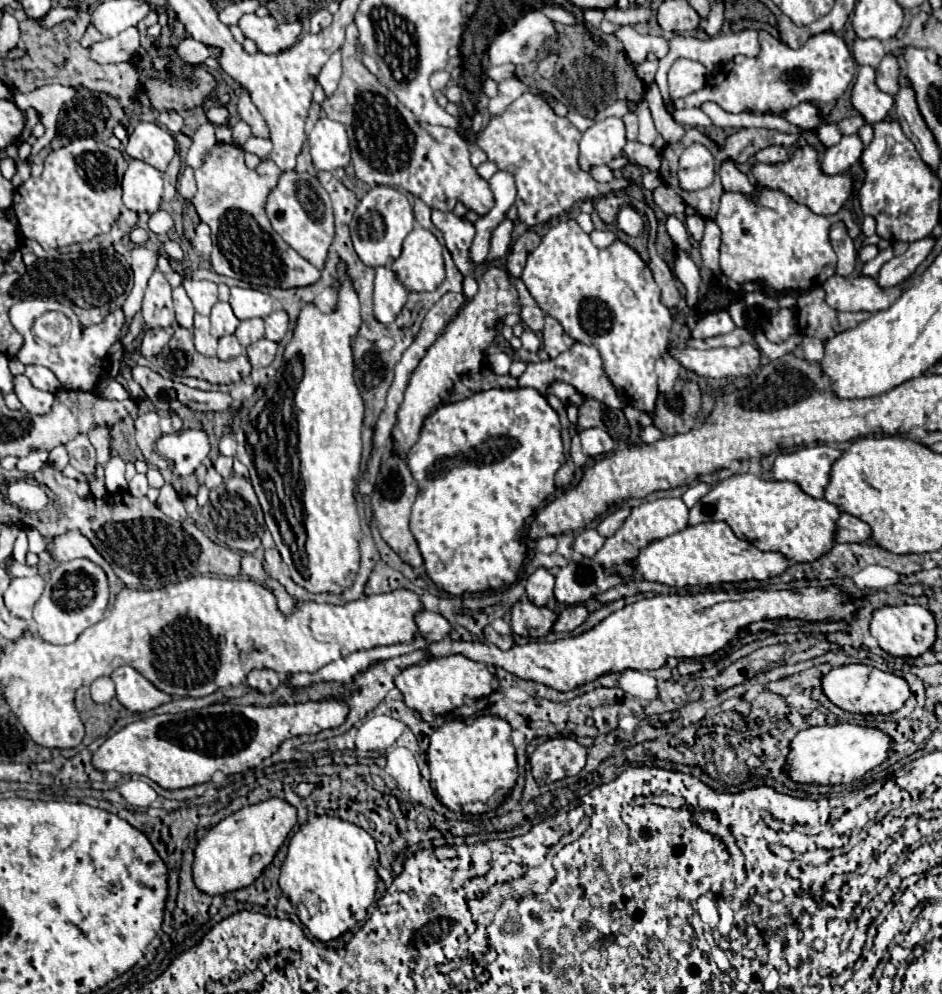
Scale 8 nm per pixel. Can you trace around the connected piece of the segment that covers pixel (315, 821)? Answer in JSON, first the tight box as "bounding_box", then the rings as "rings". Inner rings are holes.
{"bounding_box":[280,816,378,942],"rings":[[[310,816],[298,830],[296,834],[290,838],[288,844],[288,854],[280,866],[280,888],[282,892],[290,898],[292,906],[298,912],[300,922],[322,942],[334,940],[340,934],[344,934],[346,930],[350,930],[354,924],[362,922],[366,918],[366,910],[374,900],[374,892],[376,892],[376,866],[378,866],[378,852],[376,852],[376,844],[374,838],[362,830],[360,826],[346,822],[342,818],[336,816]],[[312,894],[318,896],[320,904],[312,904]]]}

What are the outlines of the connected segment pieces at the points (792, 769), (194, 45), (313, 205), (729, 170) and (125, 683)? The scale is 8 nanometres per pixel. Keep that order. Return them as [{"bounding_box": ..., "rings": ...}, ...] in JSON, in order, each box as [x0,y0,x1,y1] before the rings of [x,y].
[{"bounding_box":[786,724,892,784],"rings":[[[834,724],[814,726],[796,734],[790,744],[786,770],[796,782],[812,784],[850,784],[854,778],[862,778],[868,770],[880,766],[892,752],[892,738],[872,726],[860,724]]]},{"bounding_box":[176,37,221,65],"rings":[[[192,37],[182,40],[177,46],[176,51],[184,62],[192,65],[204,63],[208,57],[217,60],[221,54],[220,48],[204,45]]]},{"bounding_box":[266,172,334,270],"rings":[[[284,172],[266,200],[266,214],[272,228],[282,236],[288,246],[310,260],[318,270],[324,266],[328,246],[334,238],[334,216],[330,196],[320,186],[318,178],[310,176],[308,172]]]},{"bounding_box":[720,160,754,196],"rings":[[[724,160],[720,166],[720,180],[724,190],[734,190],[734,192],[742,192],[746,196],[754,194],[754,184],[750,182],[750,178],[746,174],[742,174],[736,164],[732,160]]]},{"bounding_box":[110,666,172,712],"rings":[[[130,666],[116,668],[110,678],[116,684],[118,702],[130,712],[146,712],[172,700],[172,696],[166,696],[164,692],[154,688],[140,672]]]}]

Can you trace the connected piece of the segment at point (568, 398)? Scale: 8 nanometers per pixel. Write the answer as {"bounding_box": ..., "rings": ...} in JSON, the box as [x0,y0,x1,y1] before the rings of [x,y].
{"bounding_box":[546,382,582,404],"rings":[[[552,382],[552,384],[548,386],[548,392],[546,392],[546,394],[554,394],[554,396],[558,396],[562,402],[566,402],[566,404],[576,404],[576,402],[582,400],[582,394],[580,394],[574,386],[570,386],[570,384],[566,384],[566,382]]]}

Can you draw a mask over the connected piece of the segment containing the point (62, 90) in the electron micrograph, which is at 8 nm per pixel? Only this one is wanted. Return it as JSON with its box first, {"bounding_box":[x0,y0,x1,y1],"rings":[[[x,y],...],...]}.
{"bounding_box":[12,84,80,154],"rings":[[[50,84],[50,86],[42,86],[30,94],[22,94],[16,92],[12,96],[12,100],[16,104],[30,104],[32,108],[36,108],[36,112],[40,114],[42,124],[46,126],[46,134],[42,138],[36,140],[36,144],[32,146],[32,154],[40,152],[44,146],[48,146],[52,142],[52,138],[56,136],[56,118],[60,108],[64,106],[64,102],[72,100],[74,94],[78,92],[80,86],[62,86],[62,84]]]}

